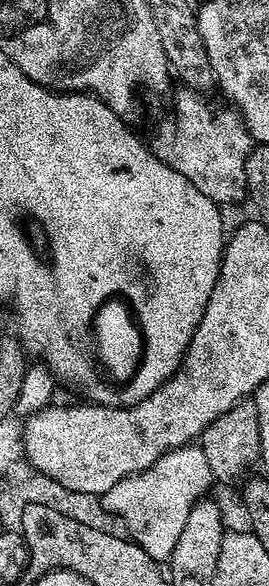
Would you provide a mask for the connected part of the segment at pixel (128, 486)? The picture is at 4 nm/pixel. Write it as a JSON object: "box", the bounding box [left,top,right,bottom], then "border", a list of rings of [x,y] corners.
{"box":[98,443,214,563],"border":[[[189,443],[181,449],[171,449],[146,471],[114,483],[114,487],[99,498],[98,505],[106,513],[119,518],[123,528],[128,528],[127,536],[142,547],[146,555],[164,563],[171,558],[190,511],[207,494],[204,492],[211,485],[214,485],[214,478],[210,463],[206,463],[206,455],[200,450],[199,444]]]}

